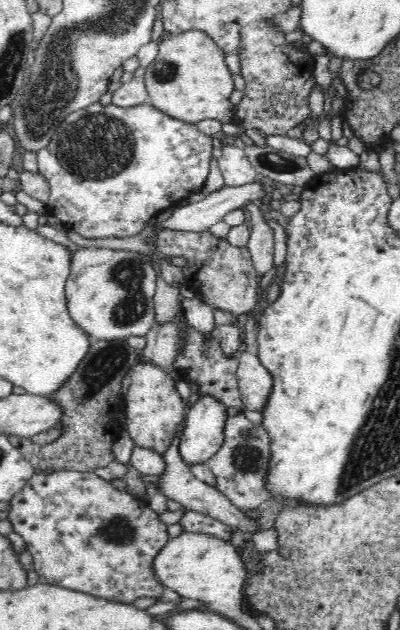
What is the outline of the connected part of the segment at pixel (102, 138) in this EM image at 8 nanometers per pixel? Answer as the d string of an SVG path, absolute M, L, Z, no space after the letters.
M149 102L138 104L129 108L123 108L116 104L103 105L95 103L87 108L76 110L68 114L55 128L55 132L46 147L37 151L39 160L39 174L49 181L50 198L46 205L48 213L57 217L69 231L75 231L82 238L123 238L140 234L145 230L145 225L155 221L159 213L168 208L177 208L181 201L187 201L191 195L202 192L211 171L211 162L214 158L214 150L218 142L216 136L207 135L197 128L196 124L183 122L171 118L168 114L161 113Z

